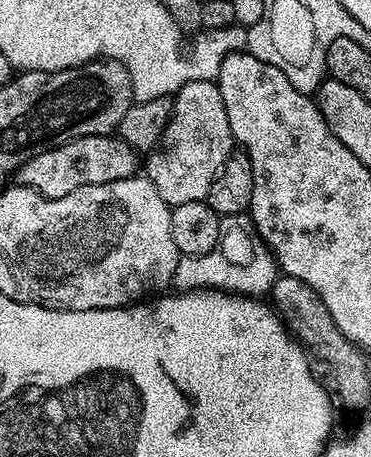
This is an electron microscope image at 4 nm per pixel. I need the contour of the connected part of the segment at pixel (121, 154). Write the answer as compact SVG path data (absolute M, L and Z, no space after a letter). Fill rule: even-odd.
M112 134L82 136L52 150L33 153L32 157L20 166L18 182L19 185L28 186L47 198L70 196L70 192L78 188L137 177L136 158L138 158L137 151L127 146L118 136Z

